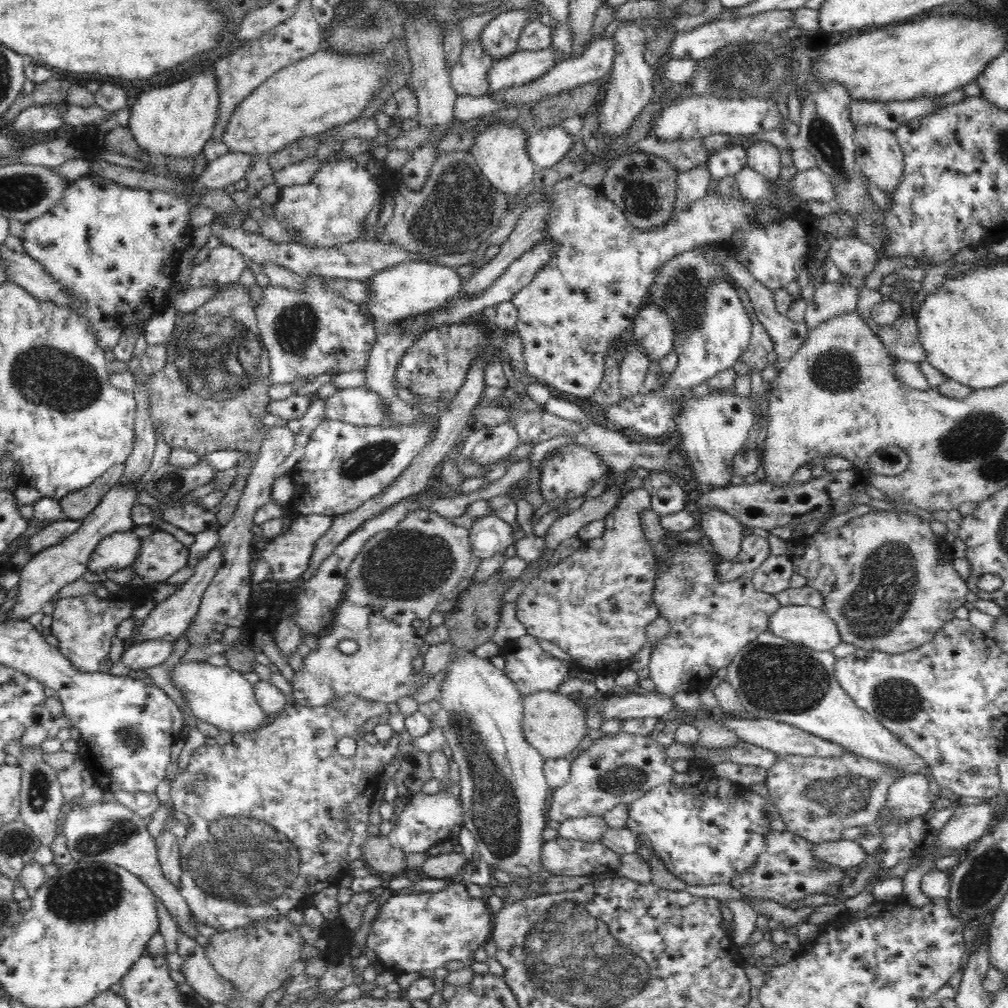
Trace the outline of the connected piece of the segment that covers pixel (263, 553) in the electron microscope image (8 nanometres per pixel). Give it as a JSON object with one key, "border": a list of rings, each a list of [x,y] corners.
{"border":[[[299,515],[294,518],[288,532],[269,540],[265,548],[257,550],[258,559],[264,558],[270,564],[272,580],[290,582],[304,574],[316,543],[328,532],[334,519],[334,516],[326,515]]]}

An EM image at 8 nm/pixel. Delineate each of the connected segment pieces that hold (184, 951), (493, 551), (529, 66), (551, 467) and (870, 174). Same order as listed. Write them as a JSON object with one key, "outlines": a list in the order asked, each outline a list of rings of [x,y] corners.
{"outlines":[[[[184,931],[177,934],[177,952],[183,960],[180,970],[197,994],[224,1005],[234,998],[234,984],[214,970],[204,947]]],[[[495,516],[478,518],[469,530],[472,552],[480,560],[488,560],[499,552],[504,552],[512,542],[512,527]]],[[[553,46],[546,50],[514,51],[511,55],[493,59],[487,79],[488,94],[492,95],[502,88],[522,86],[542,78],[555,64],[558,64],[561,52],[554,52]]],[[[566,444],[561,446],[557,453],[549,454],[543,459],[543,469],[540,472],[541,494],[547,502],[556,498],[576,498],[584,496],[590,488],[596,486],[596,482],[606,475],[610,468],[607,464],[589,448],[579,444]]],[[[858,125],[854,133],[858,165],[872,186],[894,194],[904,176],[904,154],[894,131]]]]}

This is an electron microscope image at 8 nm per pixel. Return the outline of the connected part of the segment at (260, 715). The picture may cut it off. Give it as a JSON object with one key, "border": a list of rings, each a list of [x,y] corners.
{"border":[[[181,660],[171,672],[171,677],[173,684],[182,692],[183,697],[186,698],[195,718],[212,723],[216,728],[220,729],[220,732],[230,732],[233,737],[238,736],[238,734],[248,734],[248,732],[260,730],[262,726],[270,723],[272,719],[257,702],[254,685],[248,682],[240,671],[233,670],[227,665],[211,666],[207,662],[184,662]]]}

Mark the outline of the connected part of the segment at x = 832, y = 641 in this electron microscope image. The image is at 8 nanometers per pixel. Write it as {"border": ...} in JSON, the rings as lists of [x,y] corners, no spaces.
{"border":[[[808,605],[781,606],[769,618],[769,630],[814,651],[831,651],[843,642],[836,622],[821,608]]]}

